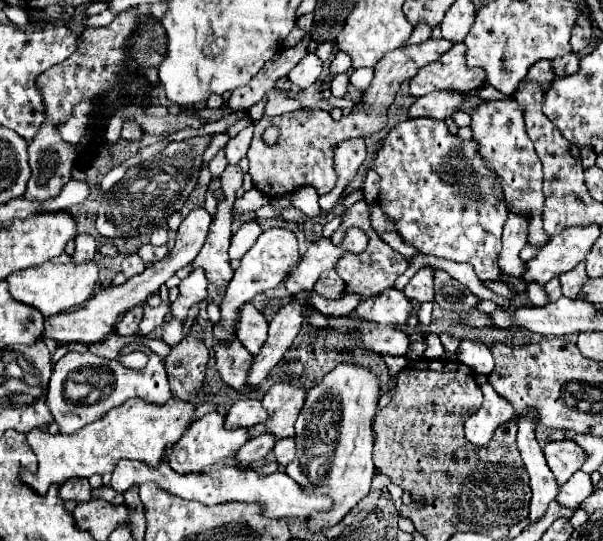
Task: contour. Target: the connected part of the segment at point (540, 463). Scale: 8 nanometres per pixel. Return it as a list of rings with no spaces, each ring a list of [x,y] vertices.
[[[528,414],[518,420],[518,450],[522,454],[526,472],[530,476],[530,488],[532,488],[530,522],[536,522],[540,516],[544,516],[548,504],[554,500],[560,488],[544,460],[542,448],[534,438],[534,430],[536,430],[534,416]]]

